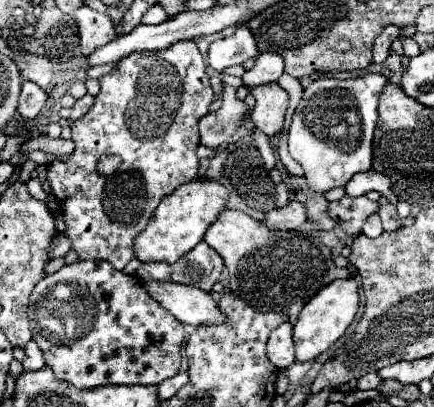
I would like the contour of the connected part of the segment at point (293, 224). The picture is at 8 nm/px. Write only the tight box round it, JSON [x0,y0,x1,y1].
[262,200,306,230]

